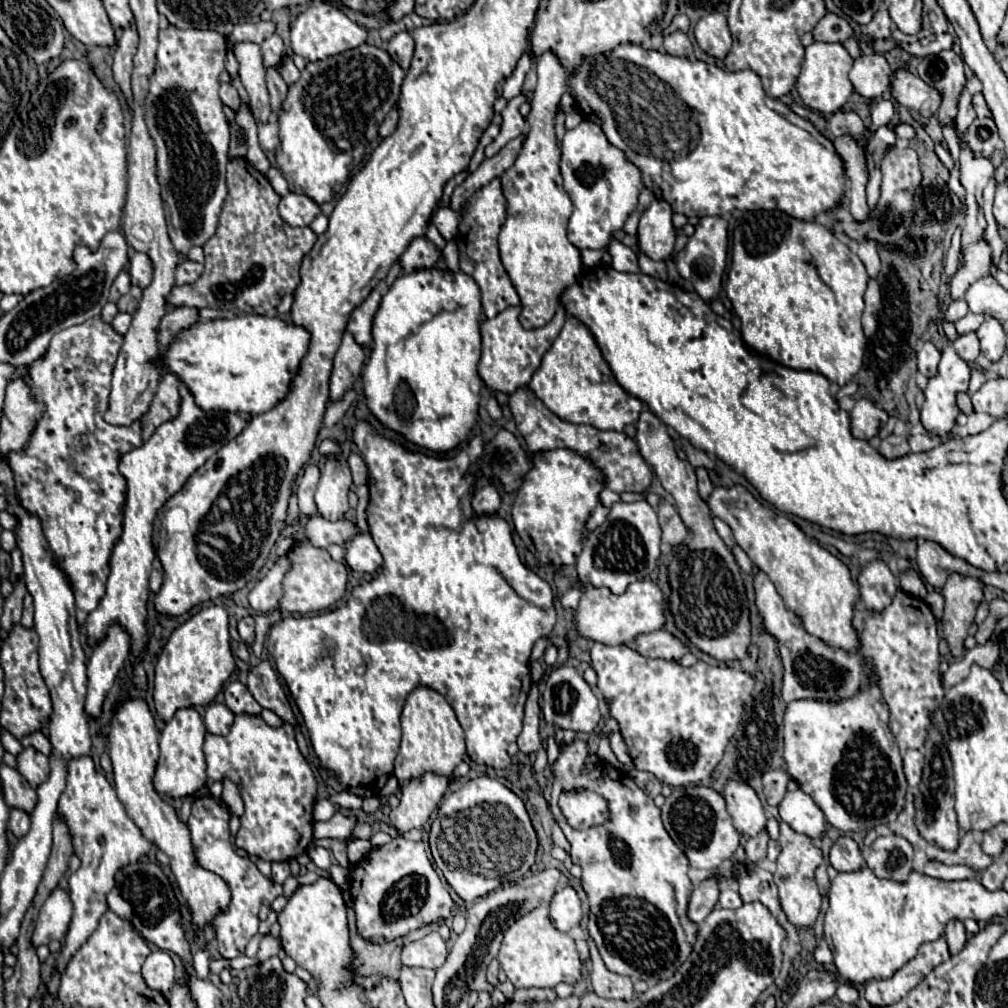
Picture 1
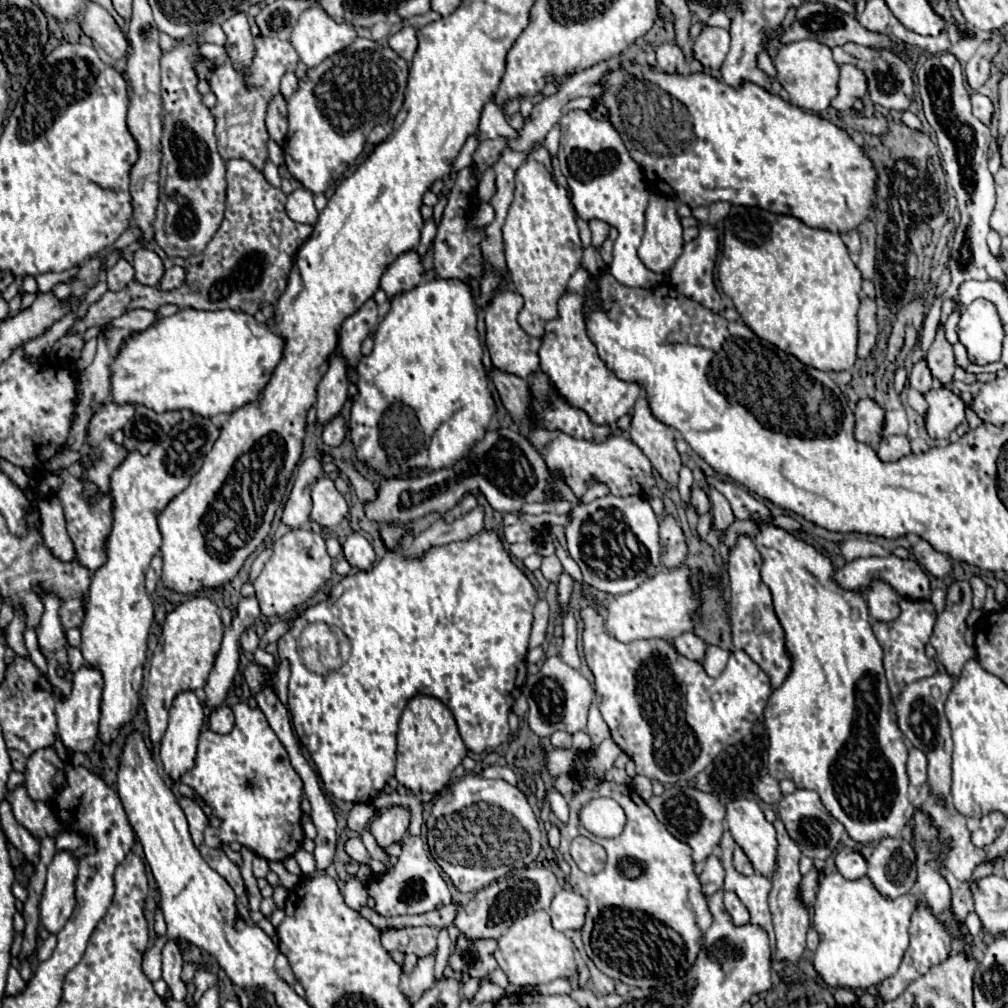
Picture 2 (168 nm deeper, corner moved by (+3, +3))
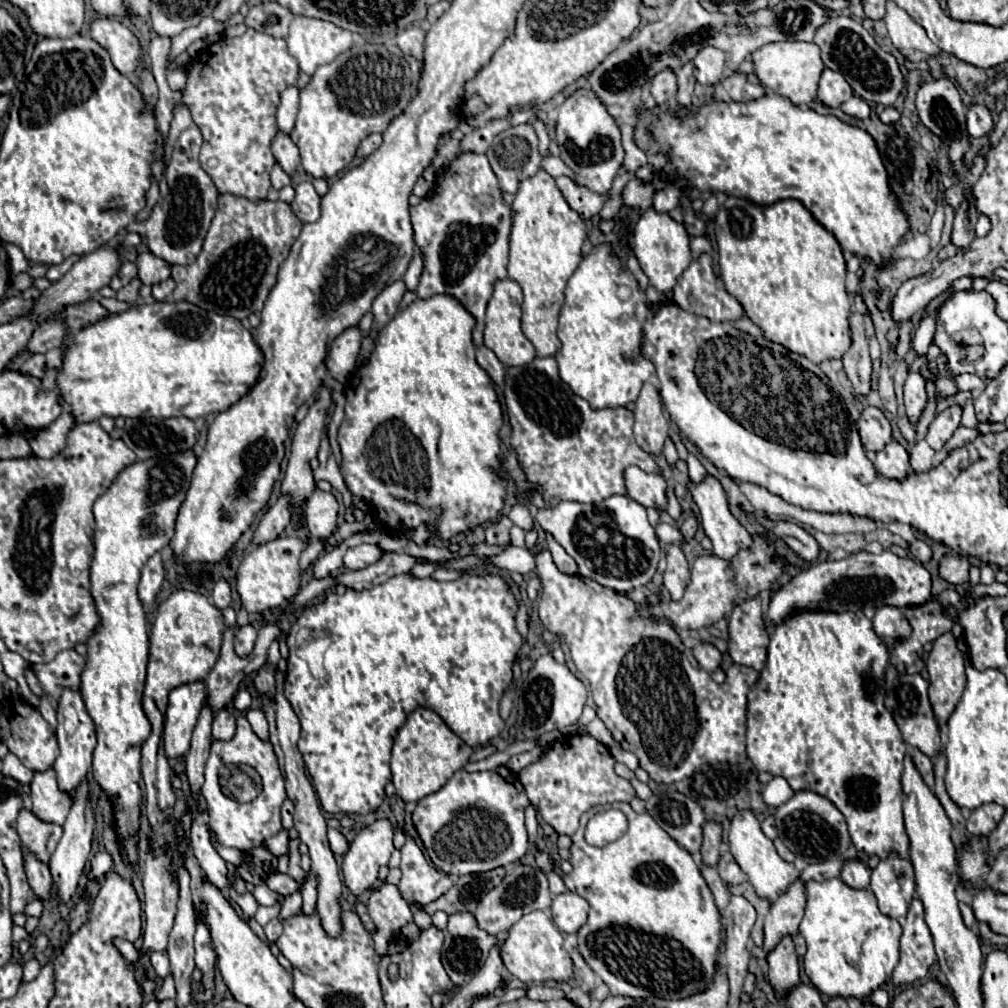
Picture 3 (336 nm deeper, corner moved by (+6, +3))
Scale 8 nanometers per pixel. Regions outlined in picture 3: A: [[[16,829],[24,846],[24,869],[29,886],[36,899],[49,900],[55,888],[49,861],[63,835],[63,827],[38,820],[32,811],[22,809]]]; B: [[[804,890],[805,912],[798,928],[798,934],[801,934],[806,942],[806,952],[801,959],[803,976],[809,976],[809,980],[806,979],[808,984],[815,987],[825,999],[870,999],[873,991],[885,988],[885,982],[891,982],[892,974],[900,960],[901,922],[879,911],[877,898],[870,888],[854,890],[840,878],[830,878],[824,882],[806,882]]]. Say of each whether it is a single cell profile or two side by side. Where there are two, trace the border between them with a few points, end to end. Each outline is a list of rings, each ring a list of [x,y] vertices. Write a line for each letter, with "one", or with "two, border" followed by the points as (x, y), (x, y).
A: two, border (24, 849), (27, 849), (41, 862), (48, 865)
B: one

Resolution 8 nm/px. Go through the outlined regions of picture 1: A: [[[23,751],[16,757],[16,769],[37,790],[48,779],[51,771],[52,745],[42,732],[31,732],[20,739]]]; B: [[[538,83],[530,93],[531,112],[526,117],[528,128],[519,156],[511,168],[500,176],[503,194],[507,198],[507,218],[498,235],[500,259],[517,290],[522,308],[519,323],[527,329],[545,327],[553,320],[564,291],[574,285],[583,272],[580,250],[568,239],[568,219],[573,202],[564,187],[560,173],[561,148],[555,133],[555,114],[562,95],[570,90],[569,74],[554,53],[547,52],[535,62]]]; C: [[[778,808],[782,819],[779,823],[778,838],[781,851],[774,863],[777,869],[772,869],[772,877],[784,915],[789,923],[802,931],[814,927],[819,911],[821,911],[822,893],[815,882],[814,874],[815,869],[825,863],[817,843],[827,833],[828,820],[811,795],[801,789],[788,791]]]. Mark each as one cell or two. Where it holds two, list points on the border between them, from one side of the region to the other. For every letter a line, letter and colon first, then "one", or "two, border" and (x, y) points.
A: two, border (24, 748), (27, 745), (32, 746), (49, 756)
B: one
C: two, border (782, 821), (786, 822), (795, 831), (806, 834), (816, 843)

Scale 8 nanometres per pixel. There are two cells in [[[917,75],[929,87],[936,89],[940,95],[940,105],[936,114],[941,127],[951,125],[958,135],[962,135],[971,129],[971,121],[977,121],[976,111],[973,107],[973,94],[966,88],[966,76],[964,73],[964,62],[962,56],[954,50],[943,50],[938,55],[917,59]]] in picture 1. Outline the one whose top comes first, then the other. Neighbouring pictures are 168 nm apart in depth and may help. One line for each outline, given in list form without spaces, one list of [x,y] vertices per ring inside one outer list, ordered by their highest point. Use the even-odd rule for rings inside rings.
[[[943,50],[938,55],[917,59],[916,65],[919,78],[940,95],[936,118],[941,127],[951,125],[957,131],[959,98],[967,83],[962,56],[954,50]]]
[[[968,88],[962,89],[961,98],[959,98],[958,113],[956,118],[957,133],[962,135],[971,129],[971,121],[977,121],[976,111],[972,102],[973,94]]]

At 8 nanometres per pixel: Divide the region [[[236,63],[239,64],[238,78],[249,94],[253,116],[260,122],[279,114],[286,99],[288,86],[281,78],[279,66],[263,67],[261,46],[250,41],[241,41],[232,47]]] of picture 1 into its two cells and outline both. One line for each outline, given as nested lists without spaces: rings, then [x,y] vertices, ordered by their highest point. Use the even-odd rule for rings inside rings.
[[[241,41],[232,47],[236,63],[239,64],[238,78],[249,94],[253,116],[260,122],[274,117],[270,108],[270,97],[266,87],[266,68],[263,67],[261,46],[250,41]]]
[[[271,66],[266,69],[266,87],[269,92],[272,114],[277,116],[288,92],[288,86],[281,78],[279,66]]]

